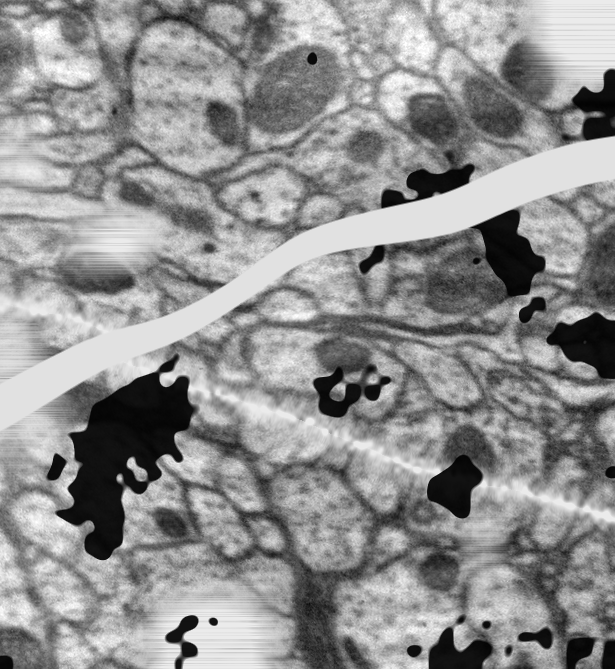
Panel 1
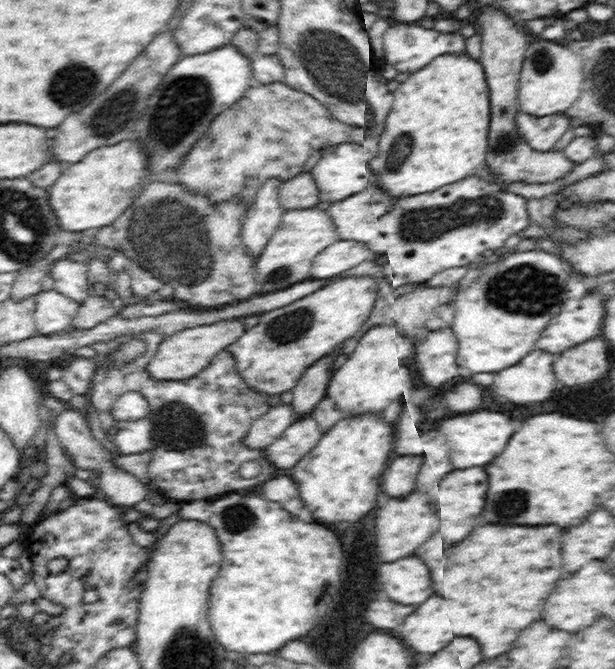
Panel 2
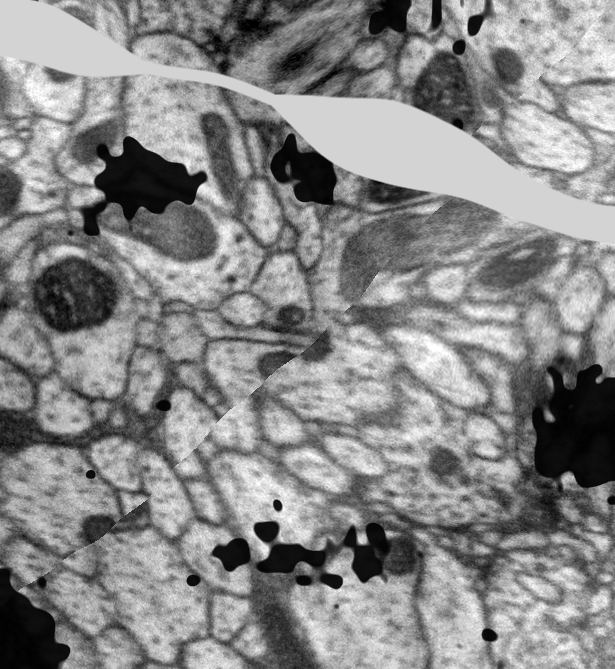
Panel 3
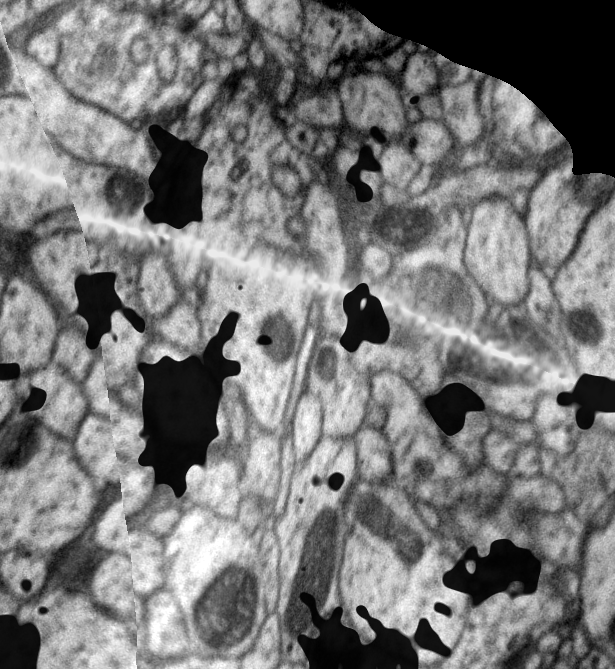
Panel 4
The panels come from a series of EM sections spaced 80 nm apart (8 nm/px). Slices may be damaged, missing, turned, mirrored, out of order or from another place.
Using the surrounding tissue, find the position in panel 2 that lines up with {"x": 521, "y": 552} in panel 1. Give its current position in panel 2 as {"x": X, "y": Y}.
{"x": 163, "y": 505}

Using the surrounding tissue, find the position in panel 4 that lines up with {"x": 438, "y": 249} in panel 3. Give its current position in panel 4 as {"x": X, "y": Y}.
{"x": 409, "y": 288}

